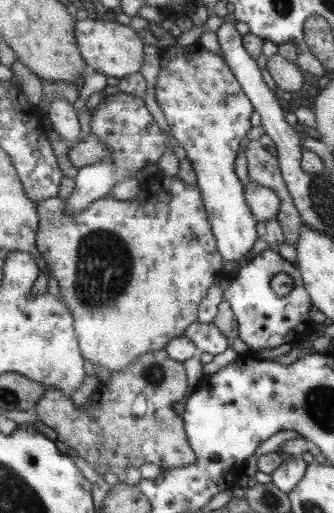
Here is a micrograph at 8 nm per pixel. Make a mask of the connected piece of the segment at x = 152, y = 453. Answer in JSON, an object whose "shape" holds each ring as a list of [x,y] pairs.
{"shape":[[[165,349],[148,352],[126,368],[116,370],[106,385],[108,391],[116,391],[116,399],[112,403],[104,403],[97,390],[91,401],[94,407],[104,409],[104,419],[110,415],[108,423],[102,423],[102,419],[92,411],[78,409],[71,395],[62,388],[52,386],[40,400],[36,409],[40,420],[56,431],[62,446],[76,449],[78,456],[87,460],[98,473],[100,467],[125,469],[131,465],[140,467],[144,463],[154,463],[166,470],[196,462],[195,449],[184,433],[184,421],[174,411],[174,405],[184,399],[188,389],[182,362],[172,359]]]}

